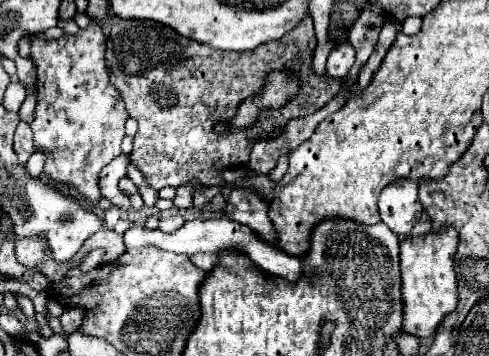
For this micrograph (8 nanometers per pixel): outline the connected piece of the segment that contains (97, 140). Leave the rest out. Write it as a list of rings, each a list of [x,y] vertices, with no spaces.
[[[92,22],[86,30],[78,36],[62,36],[58,40],[48,40],[44,34],[24,34],[30,40],[30,58],[38,72],[38,106],[34,114],[32,132],[34,132],[34,146],[44,152],[46,164],[44,172],[54,184],[68,184],[76,188],[88,202],[98,204],[100,188],[98,188],[98,174],[100,170],[110,164],[116,156],[122,154],[122,138],[124,138],[124,124],[128,120],[128,112],[118,90],[110,84],[104,50],[106,50],[106,34],[102,26]]]

